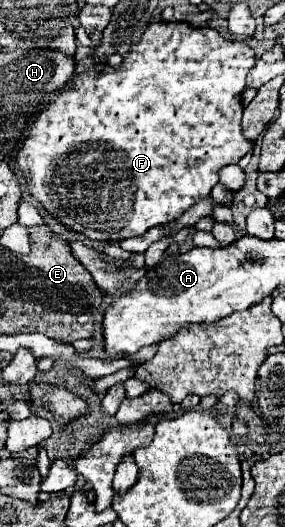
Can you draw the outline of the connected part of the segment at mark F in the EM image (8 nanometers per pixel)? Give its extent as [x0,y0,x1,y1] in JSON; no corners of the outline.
[16,21,256,241]

